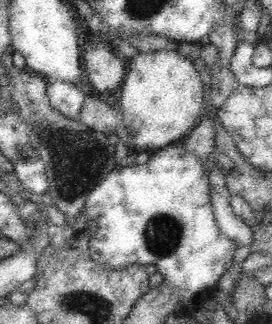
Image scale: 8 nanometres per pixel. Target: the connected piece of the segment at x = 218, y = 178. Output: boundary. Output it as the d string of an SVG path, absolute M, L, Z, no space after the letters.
M218 166L209 170L209 182L211 205L215 212L214 216L218 222L218 228L228 239L238 243L240 247L250 245L255 233L246 222L233 212L229 201L232 194L228 190L225 176L220 172Z

